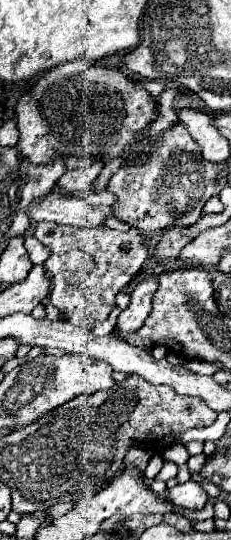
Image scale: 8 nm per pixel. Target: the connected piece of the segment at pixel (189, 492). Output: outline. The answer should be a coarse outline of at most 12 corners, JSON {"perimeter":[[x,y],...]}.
{"perimeter":[[196,481],[168,489],[176,505],[200,511],[208,493]]}

